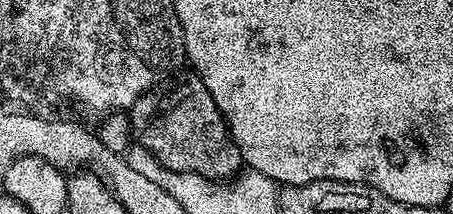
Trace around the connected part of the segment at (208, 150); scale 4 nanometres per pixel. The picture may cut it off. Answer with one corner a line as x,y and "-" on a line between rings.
188,73
175,89
179,95
178,101
167,101
159,93
142,95
138,102
129,109
131,120
131,133
136,144
140,143
157,162
163,167
168,167
171,173
186,173
199,175
202,179
212,181
231,181
240,174
244,166
239,146
231,140
231,133
227,130
227,122
217,109
213,97
205,89
203,80
194,73

